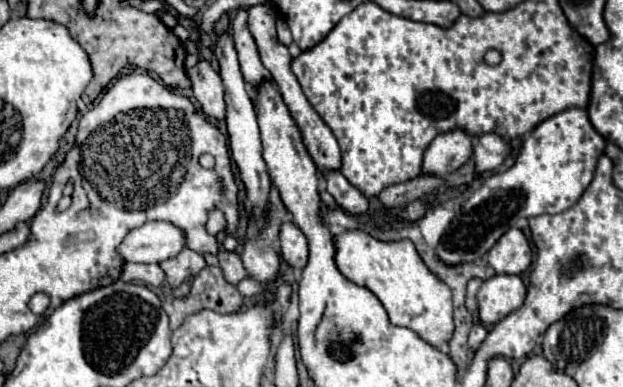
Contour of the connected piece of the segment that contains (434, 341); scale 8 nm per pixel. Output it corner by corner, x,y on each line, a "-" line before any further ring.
351,230
335,238
335,248
335,260
341,274
351,282
369,288
385,306
391,324
411,328
435,348
441,348
451,340
455,328
451,290
427,270
413,242
379,242
361,230

